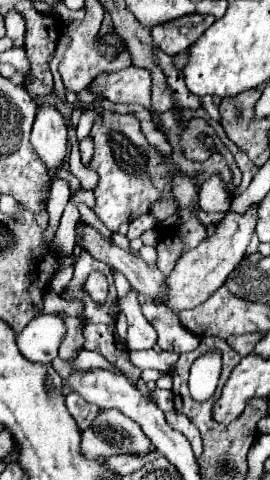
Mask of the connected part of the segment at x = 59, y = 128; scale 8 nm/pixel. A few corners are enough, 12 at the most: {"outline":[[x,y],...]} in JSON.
{"outline":[[52,106],[36,114],[30,144],[56,178],[64,164],[66,122]]}

